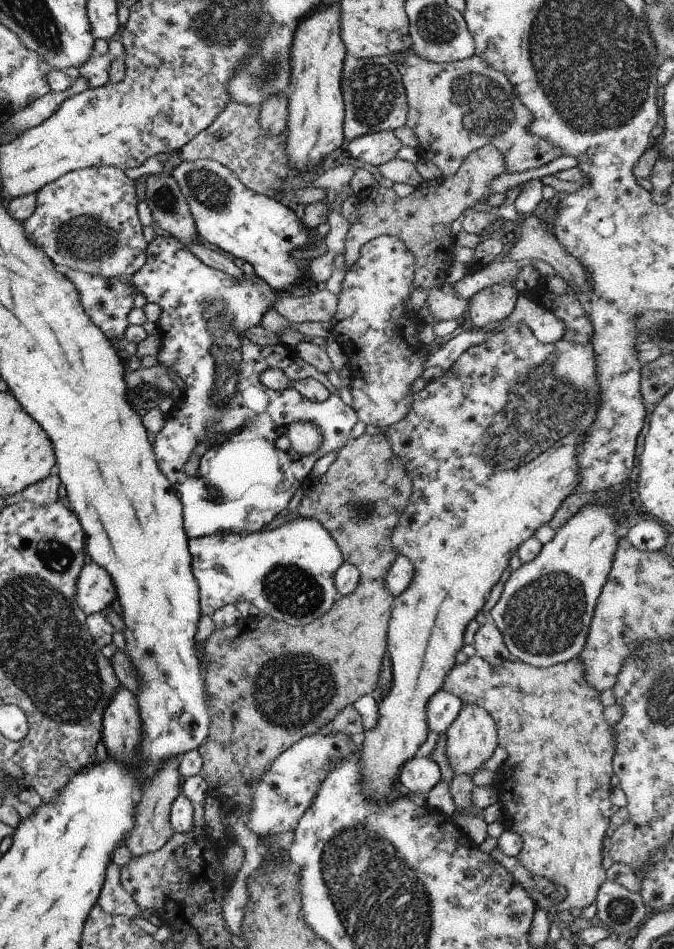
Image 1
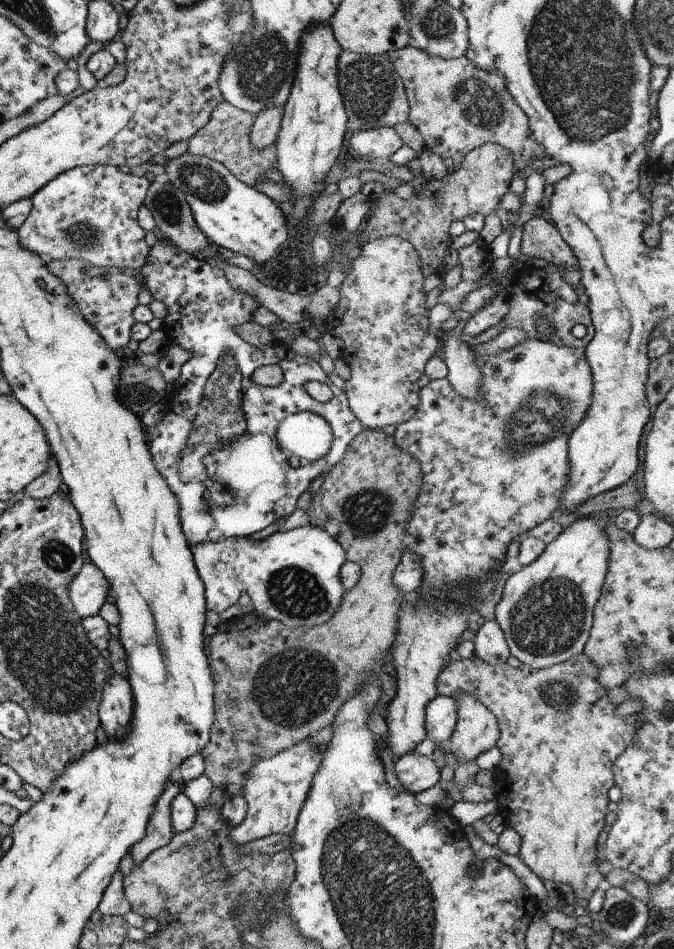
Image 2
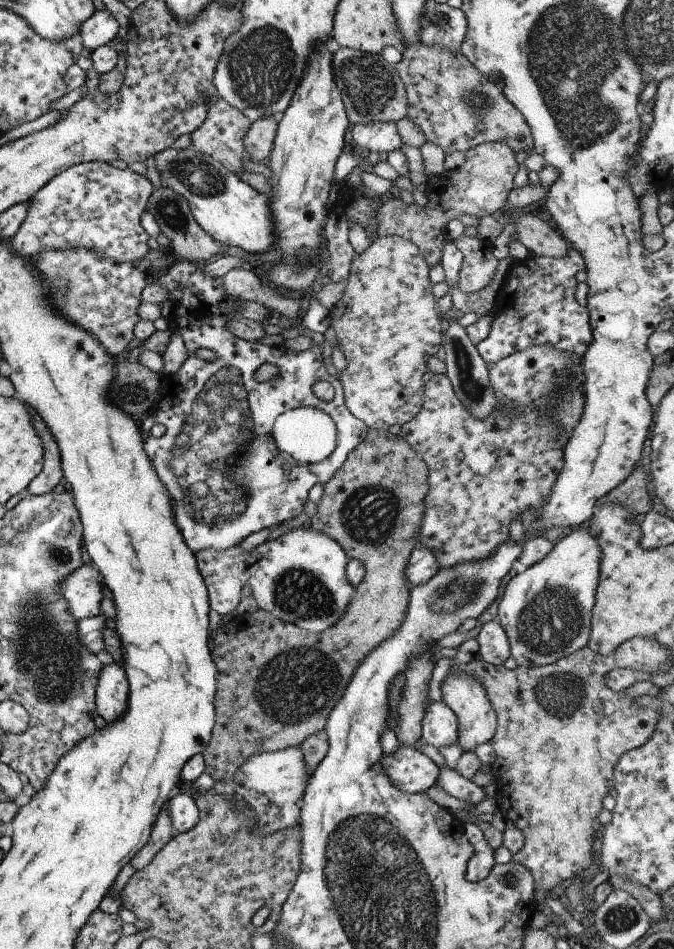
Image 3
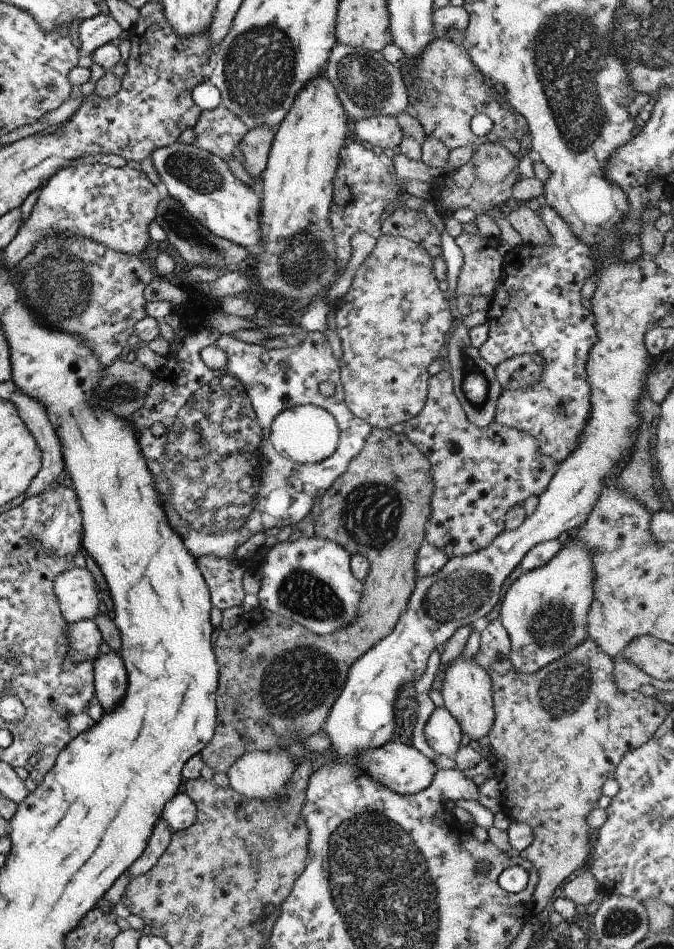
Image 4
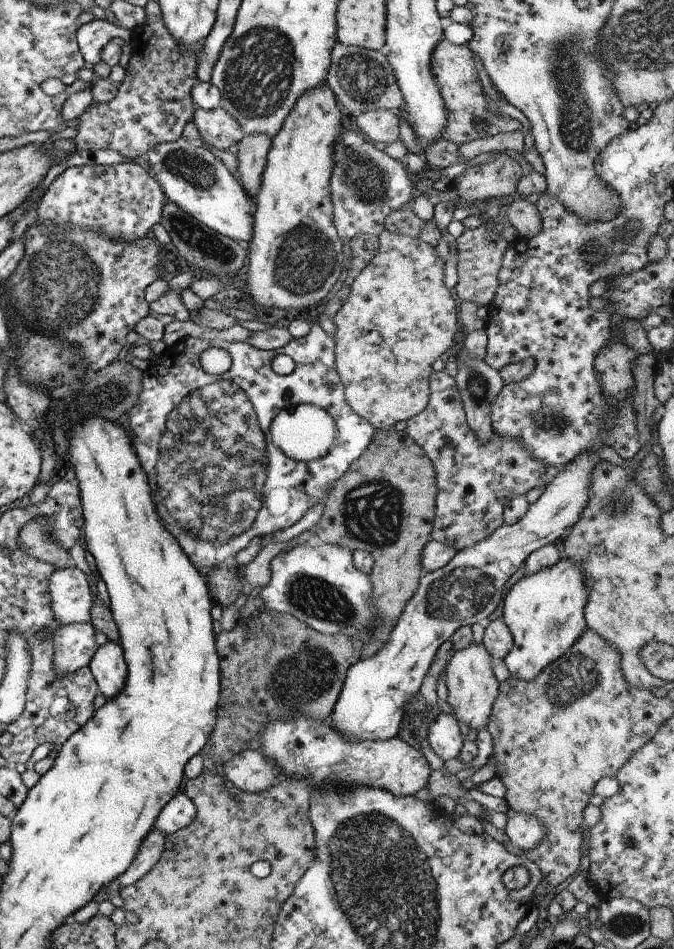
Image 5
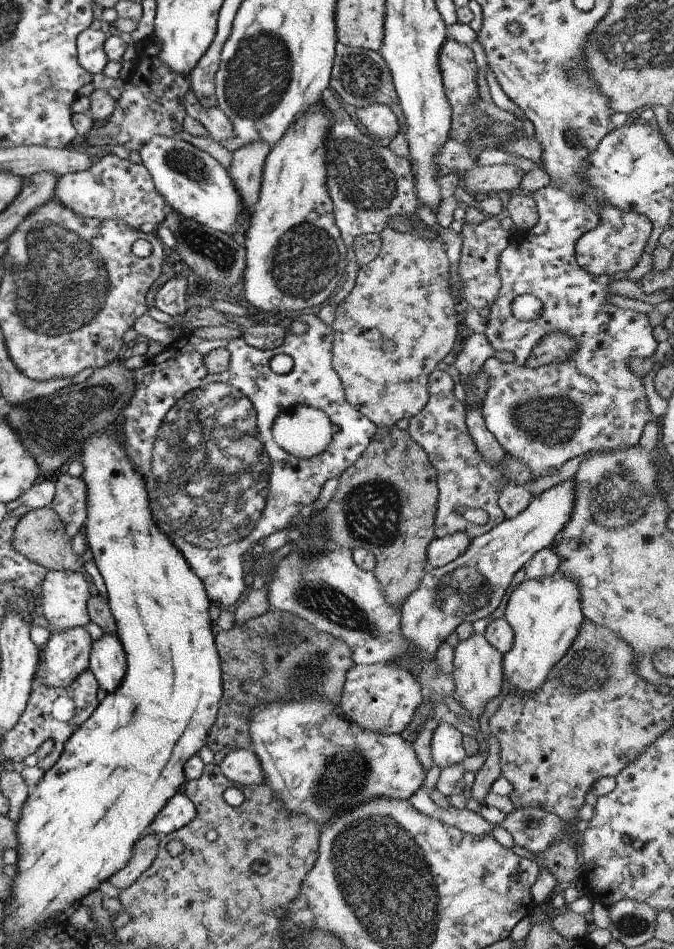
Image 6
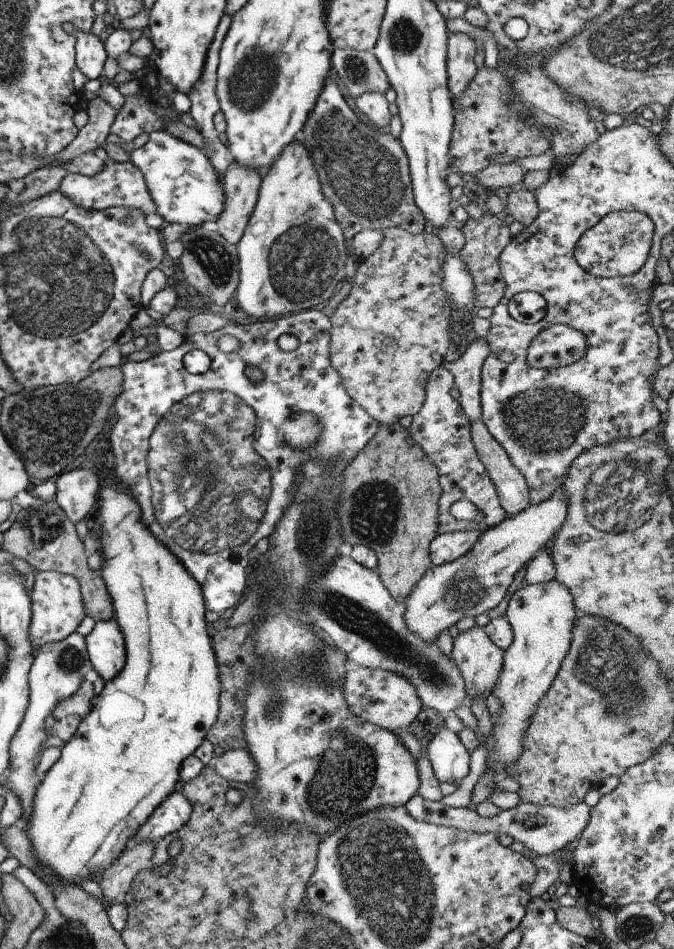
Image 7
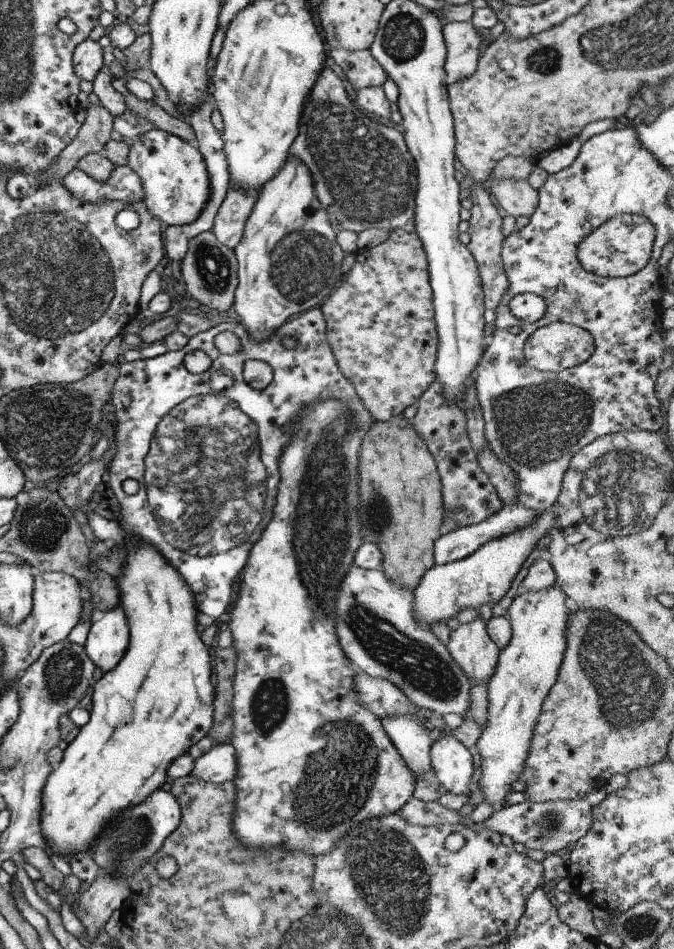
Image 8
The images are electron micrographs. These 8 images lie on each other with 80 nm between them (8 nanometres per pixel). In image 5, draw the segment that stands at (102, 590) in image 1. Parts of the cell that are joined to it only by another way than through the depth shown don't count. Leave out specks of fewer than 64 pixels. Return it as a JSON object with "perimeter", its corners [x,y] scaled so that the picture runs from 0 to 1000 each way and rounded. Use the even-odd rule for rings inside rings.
{"perimeter":[[[107,594],[82,600],[71,611],[71,627],[79,649],[91,659],[132,656],[135,622],[129,607]]]}

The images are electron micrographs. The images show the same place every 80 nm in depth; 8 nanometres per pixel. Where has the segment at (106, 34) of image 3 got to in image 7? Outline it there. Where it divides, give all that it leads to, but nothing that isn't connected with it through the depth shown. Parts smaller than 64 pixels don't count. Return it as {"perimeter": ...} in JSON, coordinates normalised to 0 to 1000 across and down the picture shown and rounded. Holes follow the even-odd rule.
{"perimeter":[[[93,23],[91,28],[96,35],[105,36],[111,41],[111,70],[131,83],[145,82],[153,74],[153,64],[157,60],[151,45],[153,38],[138,37],[134,33],[131,35],[120,34],[120,32],[108,30],[102,23]]]}

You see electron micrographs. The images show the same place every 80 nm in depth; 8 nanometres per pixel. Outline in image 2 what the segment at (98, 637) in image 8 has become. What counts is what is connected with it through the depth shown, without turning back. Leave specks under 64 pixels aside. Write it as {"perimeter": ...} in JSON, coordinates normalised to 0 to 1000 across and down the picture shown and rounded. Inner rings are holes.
{"perimeter":[[[166,709],[151,725],[145,758],[159,779],[185,776],[196,756],[197,737],[190,717]]]}

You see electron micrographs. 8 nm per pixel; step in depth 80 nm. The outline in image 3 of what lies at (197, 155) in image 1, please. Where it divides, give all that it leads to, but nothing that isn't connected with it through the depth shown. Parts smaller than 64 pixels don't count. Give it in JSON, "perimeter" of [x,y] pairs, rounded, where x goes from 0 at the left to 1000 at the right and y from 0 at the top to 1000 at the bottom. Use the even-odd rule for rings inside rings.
{"perimeter":[[[325,102],[307,117],[304,126],[298,130],[298,133],[280,141],[282,154],[286,155],[288,159],[318,166],[340,181],[355,187],[358,182],[364,181],[361,176],[358,176],[358,168],[368,166],[375,171],[362,160],[359,149],[371,131],[372,129],[369,129],[365,122],[361,122],[350,114],[341,113],[340,110]]]}

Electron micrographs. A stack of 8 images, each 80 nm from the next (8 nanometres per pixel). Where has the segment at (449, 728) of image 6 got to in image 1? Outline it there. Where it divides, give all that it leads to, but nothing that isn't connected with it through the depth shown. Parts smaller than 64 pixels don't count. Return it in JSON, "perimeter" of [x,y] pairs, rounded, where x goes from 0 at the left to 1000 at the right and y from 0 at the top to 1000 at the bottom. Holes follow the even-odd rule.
{"perimeter":[[[657,726],[644,729],[632,742],[632,762],[635,769],[659,772],[680,753],[685,740]]]}

